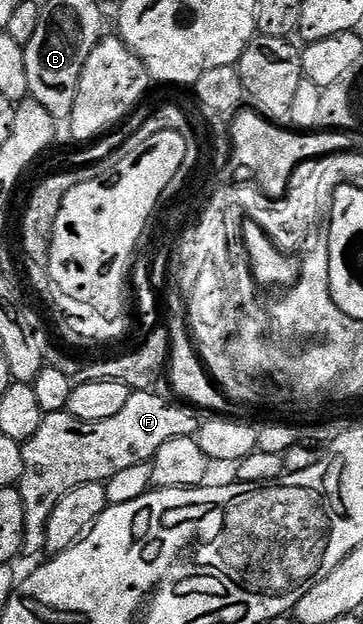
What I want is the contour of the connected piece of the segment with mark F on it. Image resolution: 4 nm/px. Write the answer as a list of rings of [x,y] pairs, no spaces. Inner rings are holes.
[[[153,390],[130,391],[123,410],[111,418],[103,418],[103,422],[80,420],[68,410],[50,412],[39,430],[35,430],[35,438],[22,444],[23,478],[19,491],[23,498],[23,552],[26,557],[45,552],[47,518],[51,518],[55,502],[59,502],[67,490],[75,490],[75,486],[83,486],[83,482],[104,484],[131,466],[150,463],[163,442],[196,433],[199,420],[188,412],[188,407],[180,403],[168,404],[155,393]]]

